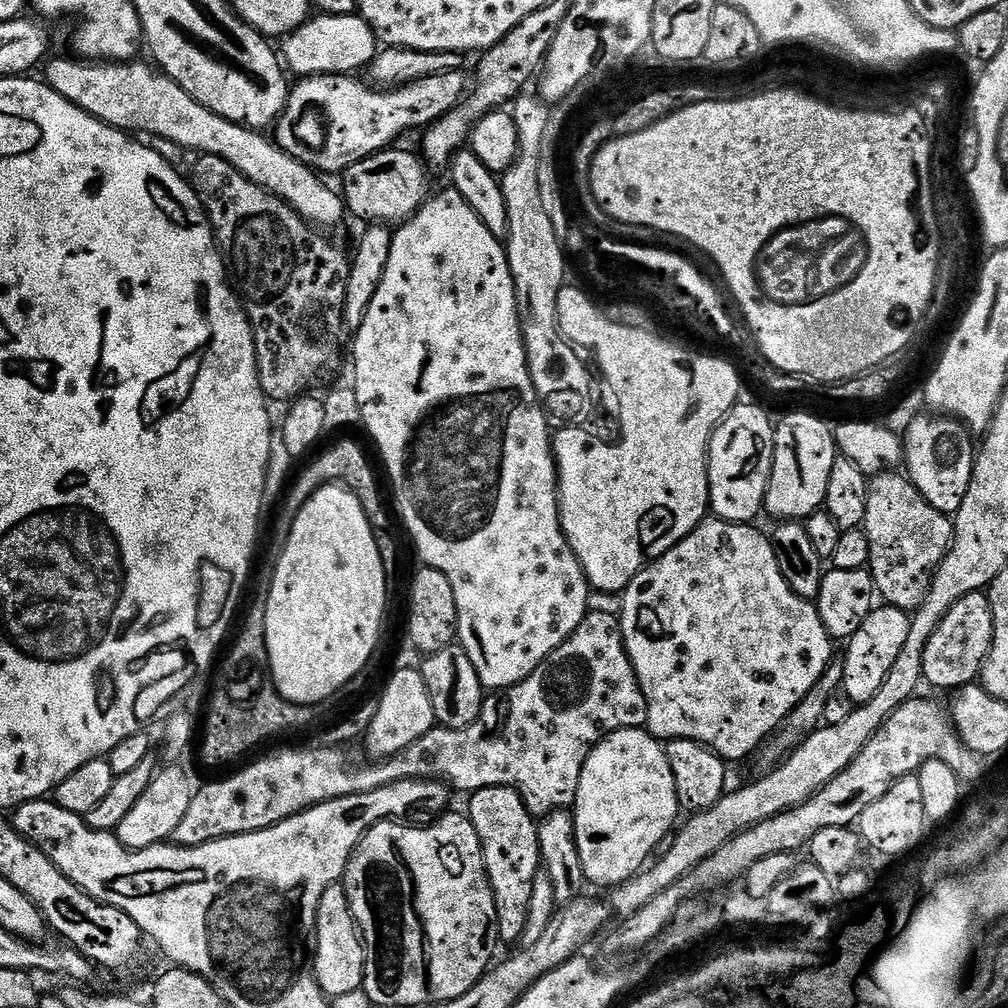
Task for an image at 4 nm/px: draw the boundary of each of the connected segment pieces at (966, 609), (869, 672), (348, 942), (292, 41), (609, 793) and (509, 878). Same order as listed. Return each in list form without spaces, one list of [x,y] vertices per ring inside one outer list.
[[[984,592],[966,594],[953,604],[950,614],[942,618],[938,630],[934,630],[930,642],[926,642],[926,654],[922,658],[924,680],[936,688],[965,688],[979,677],[993,638],[994,618],[987,595]]]
[[[876,606],[866,618],[866,622],[862,622],[862,626],[858,626],[851,640],[847,641],[848,653],[842,657],[844,666],[842,692],[853,705],[868,704],[870,698],[878,694],[882,682],[886,682],[886,674],[890,674],[898,654],[902,654],[902,645],[906,642],[906,634],[910,634],[911,625],[909,613],[902,611],[901,608]]]
[[[340,882],[330,885],[326,894],[322,894],[322,902],[318,906],[314,971],[320,989],[329,998],[350,994],[350,990],[364,986],[364,941],[352,916],[352,907],[344,893],[343,883]]]
[[[358,14],[351,16],[317,15],[301,25],[296,32],[283,37],[284,52],[282,48],[282,60],[289,73],[297,72],[297,77],[310,76],[338,76],[341,74],[356,74],[359,70],[367,69],[378,51],[378,41],[372,28]]]
[[[627,728],[607,736],[590,754],[582,770],[574,805],[577,850],[585,881],[589,885],[609,886],[626,883],[653,859],[655,847],[669,839],[678,824],[676,815],[681,812],[665,745],[651,732],[638,728]]]
[[[483,788],[471,793],[466,815],[472,821],[484,855],[488,881],[496,903],[496,927],[501,941],[516,944],[524,933],[534,878],[542,871],[537,821],[513,788]]]

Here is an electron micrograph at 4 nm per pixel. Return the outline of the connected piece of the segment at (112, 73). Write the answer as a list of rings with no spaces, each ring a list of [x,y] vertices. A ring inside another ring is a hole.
[[[80,58],[72,60],[52,60],[47,61],[43,69],[42,76],[48,85],[62,98],[69,100],[74,106],[78,106],[84,112],[88,112],[102,123],[110,125],[112,128],[119,128],[129,134],[140,134],[136,132],[149,132],[152,136],[161,136],[164,140],[169,140],[172,144],[181,144],[184,148],[197,148],[197,153],[206,156],[217,156],[230,166],[234,166],[243,174],[247,180],[254,182],[260,188],[265,188],[267,192],[277,196],[280,200],[285,200],[297,214],[301,216],[309,225],[317,226],[321,224],[324,228],[332,228],[335,224],[340,224],[346,217],[346,205],[344,197],[339,191],[327,188],[323,184],[321,177],[311,168],[307,168],[302,162],[298,162],[290,154],[286,154],[267,135],[259,131],[244,127],[243,124],[235,124],[218,114],[211,112],[206,106],[194,102],[186,90],[182,90],[163,72],[155,67],[140,64],[141,62],[85,62]]]

